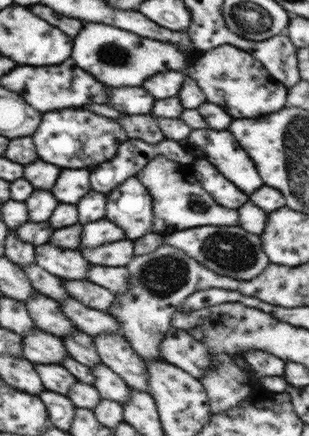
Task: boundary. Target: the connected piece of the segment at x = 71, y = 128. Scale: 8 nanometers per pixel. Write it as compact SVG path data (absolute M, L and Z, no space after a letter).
M83 108L47 111L42 115L43 127L35 131L32 140L39 159L55 164L60 169L92 169L115 157L117 145L127 141L123 127L117 120L95 115Z

